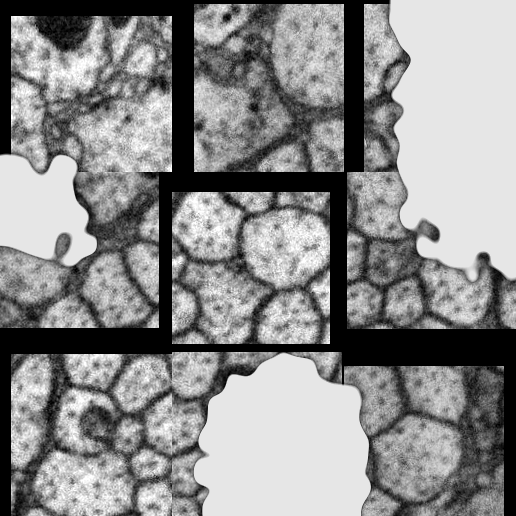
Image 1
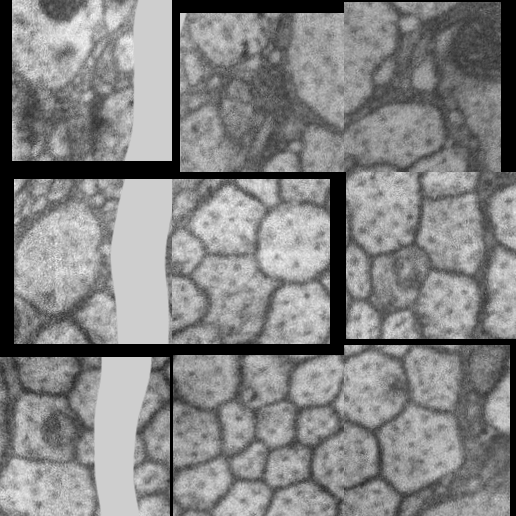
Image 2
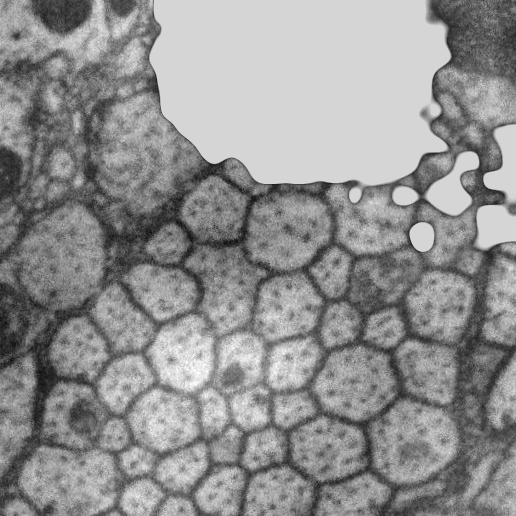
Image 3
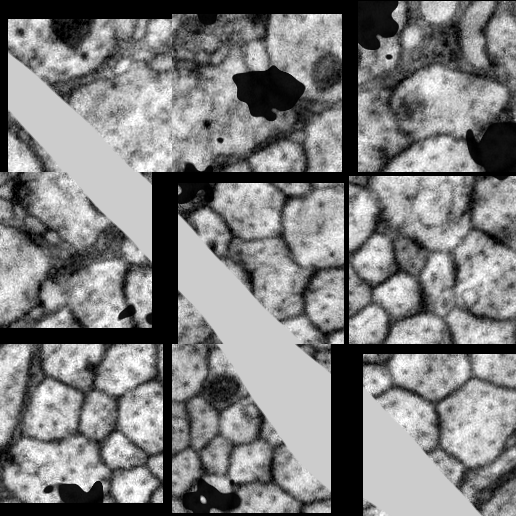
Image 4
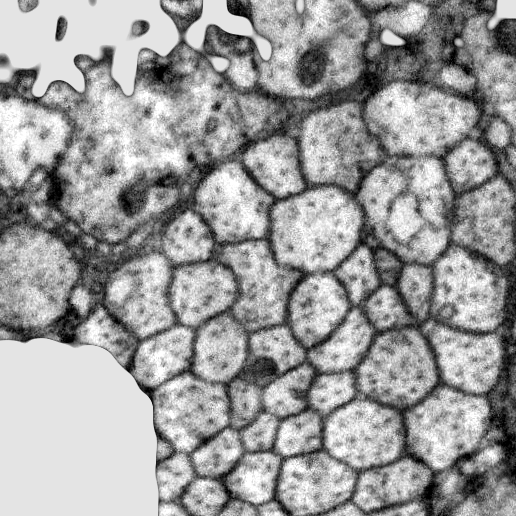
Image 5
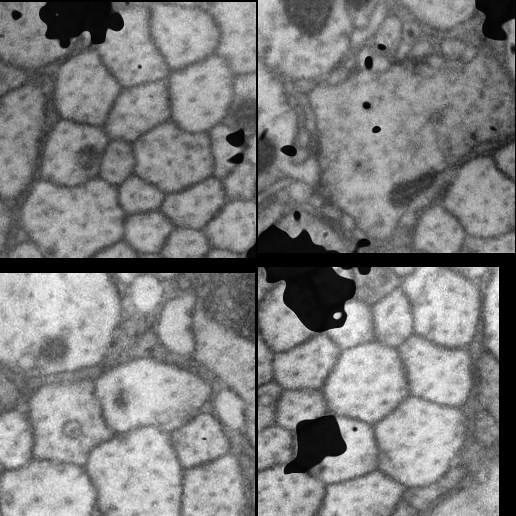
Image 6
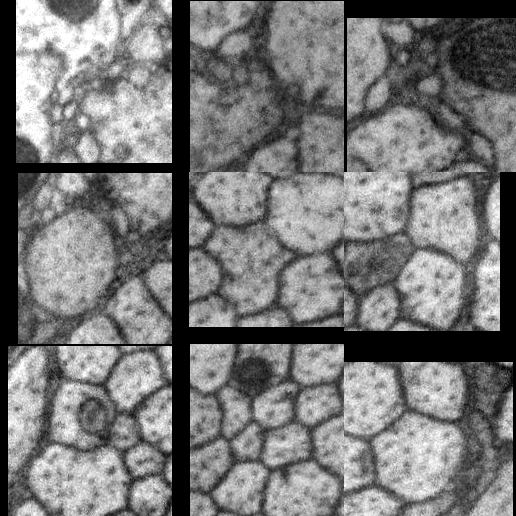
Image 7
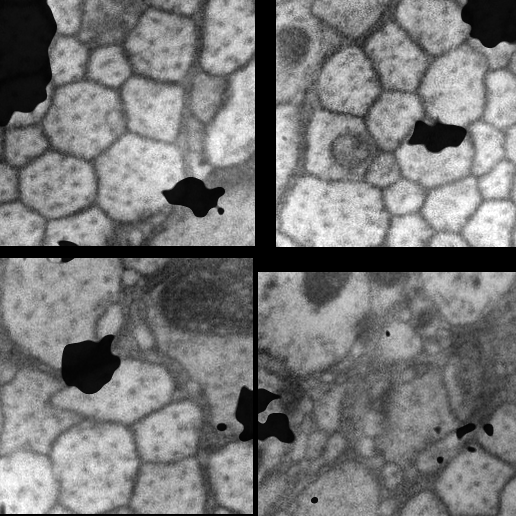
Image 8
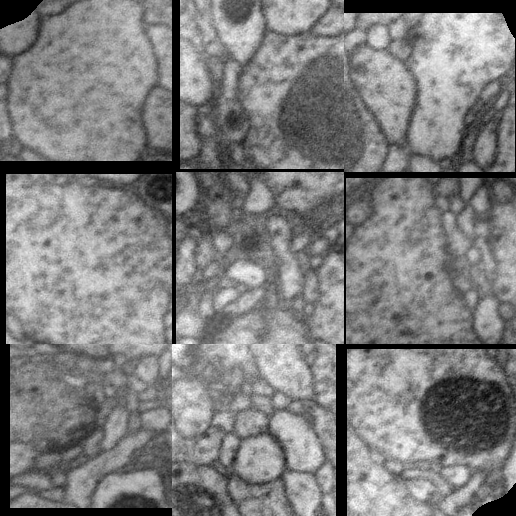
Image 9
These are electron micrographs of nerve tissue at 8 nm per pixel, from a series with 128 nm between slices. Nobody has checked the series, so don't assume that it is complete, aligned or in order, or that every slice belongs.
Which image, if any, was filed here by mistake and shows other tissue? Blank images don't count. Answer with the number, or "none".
9

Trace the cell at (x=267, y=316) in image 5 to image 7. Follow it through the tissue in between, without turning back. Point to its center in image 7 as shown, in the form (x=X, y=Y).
(x=252, y=259)

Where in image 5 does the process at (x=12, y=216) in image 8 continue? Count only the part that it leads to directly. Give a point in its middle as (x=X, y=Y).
(x=311, y=484)

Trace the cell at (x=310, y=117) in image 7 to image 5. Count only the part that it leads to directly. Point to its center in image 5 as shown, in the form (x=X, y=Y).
(x=337, y=150)

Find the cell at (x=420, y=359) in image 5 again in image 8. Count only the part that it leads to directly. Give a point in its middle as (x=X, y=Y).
(x=89, y=117)

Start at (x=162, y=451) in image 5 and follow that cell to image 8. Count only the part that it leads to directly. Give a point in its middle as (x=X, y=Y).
(x=403, y=197)

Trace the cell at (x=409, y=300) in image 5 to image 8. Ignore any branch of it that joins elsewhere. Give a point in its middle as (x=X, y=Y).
(x=110, y=66)

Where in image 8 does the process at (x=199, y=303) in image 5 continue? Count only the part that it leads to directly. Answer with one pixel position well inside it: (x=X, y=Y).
(x=438, y=25)

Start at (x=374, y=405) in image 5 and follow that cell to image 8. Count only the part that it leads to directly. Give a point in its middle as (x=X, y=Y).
(x=56, y=185)

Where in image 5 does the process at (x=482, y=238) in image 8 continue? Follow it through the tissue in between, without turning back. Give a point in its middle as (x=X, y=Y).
(x=256, y=480)

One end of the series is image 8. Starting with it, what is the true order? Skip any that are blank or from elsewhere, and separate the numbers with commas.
8, 2, 3, 7, 1, 6, 4, 5

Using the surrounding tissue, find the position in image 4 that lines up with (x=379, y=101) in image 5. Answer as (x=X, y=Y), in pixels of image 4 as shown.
(x=411, y=83)

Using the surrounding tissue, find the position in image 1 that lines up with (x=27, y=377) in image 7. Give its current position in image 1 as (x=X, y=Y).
(x=30, y=384)

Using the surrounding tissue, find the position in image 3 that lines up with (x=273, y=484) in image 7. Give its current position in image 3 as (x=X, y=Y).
(x=255, y=484)

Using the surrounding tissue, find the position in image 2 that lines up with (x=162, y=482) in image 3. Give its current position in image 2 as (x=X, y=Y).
(x=182, y=494)

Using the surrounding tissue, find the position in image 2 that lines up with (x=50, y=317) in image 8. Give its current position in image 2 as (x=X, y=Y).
(x=343, y=77)

